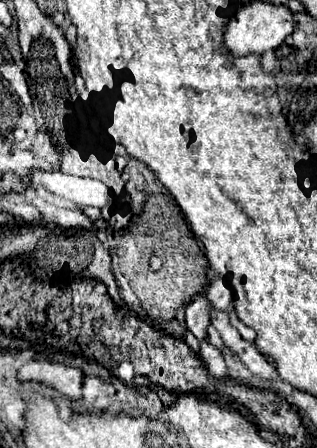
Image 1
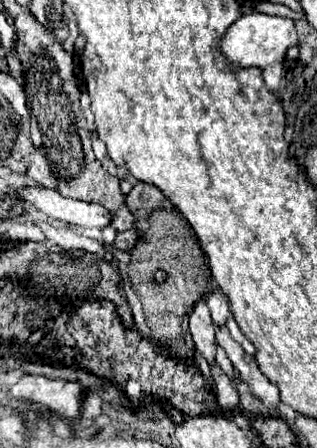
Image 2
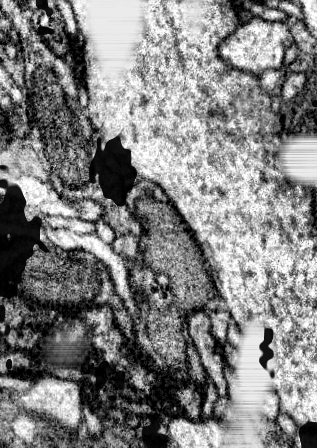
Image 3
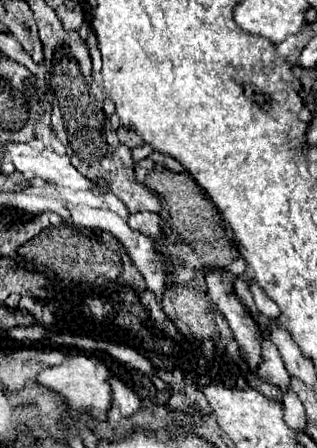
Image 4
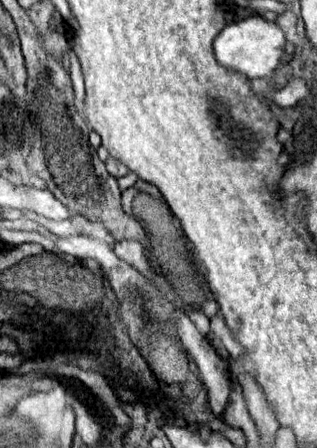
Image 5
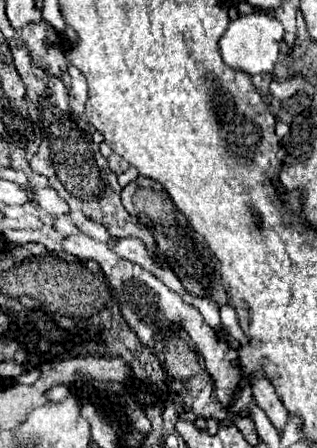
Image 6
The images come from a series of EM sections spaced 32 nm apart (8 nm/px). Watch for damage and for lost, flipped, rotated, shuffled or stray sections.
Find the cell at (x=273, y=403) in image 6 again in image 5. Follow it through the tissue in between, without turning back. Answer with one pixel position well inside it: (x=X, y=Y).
(x=264, y=416)

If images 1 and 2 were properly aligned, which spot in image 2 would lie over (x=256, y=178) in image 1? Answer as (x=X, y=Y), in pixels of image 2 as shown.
(x=261, y=199)

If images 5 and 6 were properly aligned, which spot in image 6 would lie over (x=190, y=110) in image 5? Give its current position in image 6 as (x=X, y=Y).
(x=197, y=109)

